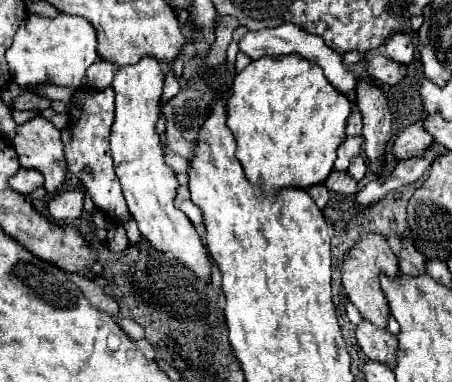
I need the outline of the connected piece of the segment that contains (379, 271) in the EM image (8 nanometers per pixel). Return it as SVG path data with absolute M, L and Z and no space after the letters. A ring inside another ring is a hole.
M364 235L352 249L346 253L346 261L342 265L342 285L346 289L348 301L356 305L360 315L366 321L372 321L376 327L386 327L388 317L390 317L390 307L386 303L386 297L380 289L380 275L388 275L392 279L400 277L400 267L398 267L398 257L392 253L388 241L382 235Z

